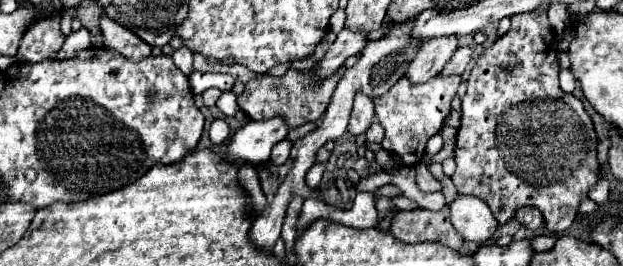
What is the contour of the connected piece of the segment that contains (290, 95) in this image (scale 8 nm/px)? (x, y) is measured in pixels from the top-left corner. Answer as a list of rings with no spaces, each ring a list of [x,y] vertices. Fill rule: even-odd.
[[[318,61],[314,63],[314,67],[310,71],[304,71],[304,73],[290,67],[280,77],[274,77],[268,73],[254,75],[254,79],[250,79],[244,85],[244,91],[238,95],[238,107],[254,121],[282,117],[290,129],[300,127],[308,121],[318,121],[324,115],[324,111],[332,99],[334,87],[340,81],[340,77],[344,75],[346,67],[340,67],[334,75],[330,75],[326,79],[316,79],[316,67],[318,67]]]

